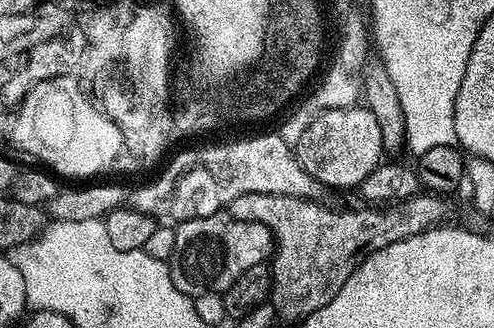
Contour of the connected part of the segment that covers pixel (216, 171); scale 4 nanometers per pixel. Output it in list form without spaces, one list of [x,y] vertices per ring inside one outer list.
[[[254,133],[251,134],[249,137],[238,137],[235,138],[233,141],[226,141],[230,143],[218,143],[215,147],[194,147],[191,151],[178,151],[177,154],[173,156],[177,163],[200,163],[200,183],[190,183],[190,181],[186,181],[186,183],[180,183],[180,187],[178,187],[178,191],[174,189],[172,193],[168,193],[166,195],[166,189],[164,189],[164,183],[162,183],[162,187],[160,187],[160,181],[157,177],[151,178],[149,183],[143,185],[143,187],[138,187],[135,191],[132,191],[132,206],[136,208],[140,213],[148,213],[151,215],[153,211],[160,211],[160,201],[164,199],[164,207],[166,207],[166,199],[170,201],[170,205],[166,207],[166,211],[168,213],[172,213],[173,215],[178,215],[178,224],[182,223],[182,215],[186,215],[189,219],[194,219],[194,211],[202,211],[202,219],[209,220],[211,217],[217,216],[214,215],[217,213],[218,210],[229,208],[229,205],[232,201],[236,201],[236,197],[240,197],[243,193],[276,193],[277,195],[294,195],[298,199],[309,199],[313,200],[315,198],[314,195],[317,191],[320,191],[320,184],[317,180],[313,179],[312,176],[308,174],[300,165],[300,161],[297,160],[295,152],[292,150],[291,144],[285,143],[284,140],[281,139],[278,135],[262,135],[266,133]]]

